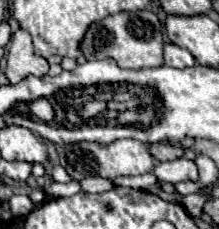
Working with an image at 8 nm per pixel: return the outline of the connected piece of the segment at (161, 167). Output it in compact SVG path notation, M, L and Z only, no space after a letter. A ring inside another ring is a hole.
M176 159L176 161L166 161L166 163L158 163L154 169L154 175L160 181L166 183L180 183L180 181L196 181L198 179L198 167L194 161L190 159Z

